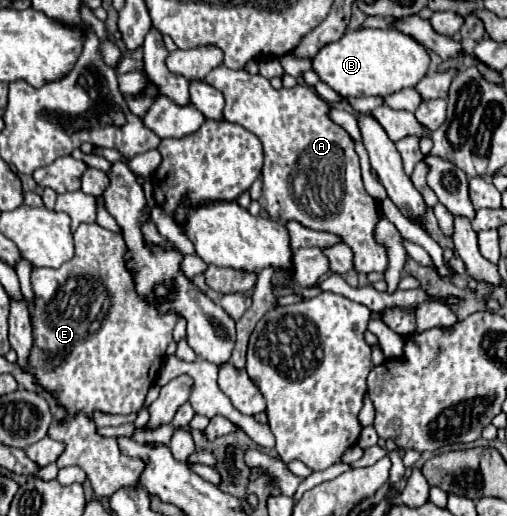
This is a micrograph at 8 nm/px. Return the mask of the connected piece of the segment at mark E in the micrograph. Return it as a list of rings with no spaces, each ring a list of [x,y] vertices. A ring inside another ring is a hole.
[[[80,224],[78,230],[74,232],[74,248],[76,248],[76,254],[72,260],[68,260],[66,264],[62,264],[60,268],[34,268],[32,270],[32,290],[36,294],[36,302],[34,302],[34,318],[32,318],[32,326],[34,326],[34,346],[32,346],[32,352],[30,352],[30,364],[28,364],[28,370],[36,376],[36,380],[48,388],[62,406],[66,406],[68,410],[68,420],[64,424],[58,424],[58,422],[52,422],[50,430],[48,430],[48,436],[54,438],[54,440],[60,440],[66,444],[66,450],[60,454],[60,458],[56,460],[58,468],[64,468],[64,466],[80,466],[88,480],[92,482],[92,490],[98,498],[102,496],[112,496],[118,488],[122,486],[132,486],[132,484],[140,484],[138,482],[138,476],[140,472],[144,470],[144,462],[140,460],[134,460],[130,456],[124,456],[116,444],[114,438],[102,438],[96,434],[96,426],[90,422],[90,414],[94,410],[102,410],[102,412],[110,412],[110,414],[132,414],[132,412],[138,412],[144,408],[144,400],[146,400],[146,394],[150,390],[152,384],[156,384],[156,376],[158,376],[158,368],[160,364],[164,362],[166,358],[166,348],[168,344],[172,342],[172,328],[176,324],[176,314],[174,312],[168,312],[168,314],[158,314],[156,308],[152,308],[150,304],[146,304],[134,290],[134,280],[132,280],[132,274],[124,268],[124,252],[126,252],[126,244],[122,240],[120,234],[116,232],[110,232],[98,224]]]

